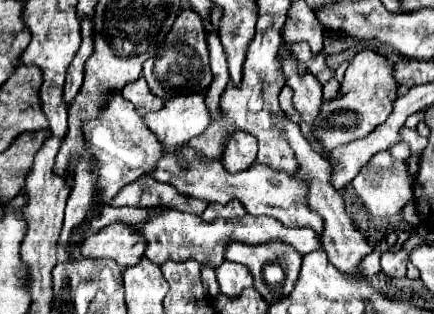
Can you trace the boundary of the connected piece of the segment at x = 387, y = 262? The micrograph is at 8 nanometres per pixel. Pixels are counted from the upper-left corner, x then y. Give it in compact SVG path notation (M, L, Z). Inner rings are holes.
M386 251L382 255L382 271L390 277L406 277L406 265L408 265L408 251Z

